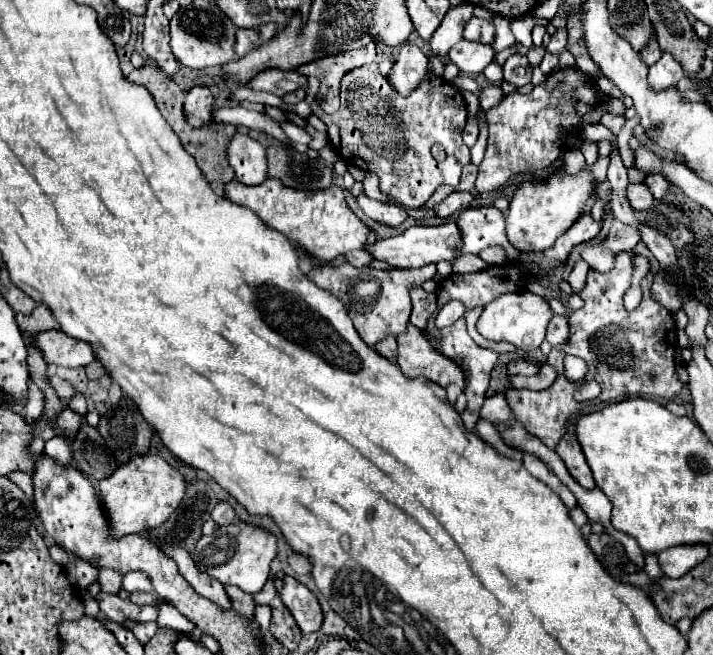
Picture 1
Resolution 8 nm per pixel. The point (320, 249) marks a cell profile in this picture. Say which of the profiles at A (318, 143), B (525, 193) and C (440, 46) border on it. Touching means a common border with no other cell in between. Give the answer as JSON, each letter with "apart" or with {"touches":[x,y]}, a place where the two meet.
{"A":"apart","B":"apart","C":"apart"}

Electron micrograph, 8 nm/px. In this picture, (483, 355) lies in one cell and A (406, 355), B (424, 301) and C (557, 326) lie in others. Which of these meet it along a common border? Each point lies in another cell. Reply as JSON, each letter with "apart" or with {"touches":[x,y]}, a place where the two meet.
{"A":{"touches":[448,358]},"B":{"touches":[426,323]},"C":"apart"}

